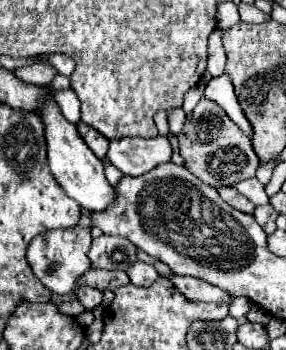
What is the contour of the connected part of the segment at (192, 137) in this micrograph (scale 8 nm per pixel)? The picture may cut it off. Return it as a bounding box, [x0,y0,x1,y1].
[177,98,259,188]

